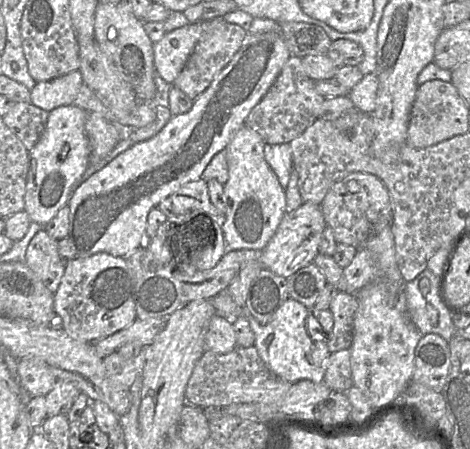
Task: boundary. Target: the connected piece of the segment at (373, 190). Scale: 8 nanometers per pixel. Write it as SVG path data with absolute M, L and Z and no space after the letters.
M354 172L334 183L320 203L337 243L364 248L368 238L392 222L390 194L385 184L370 173Z

